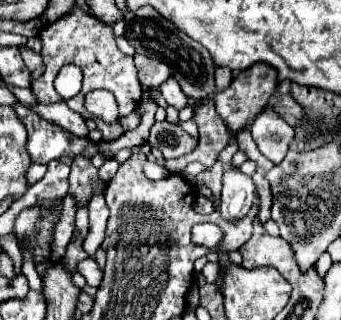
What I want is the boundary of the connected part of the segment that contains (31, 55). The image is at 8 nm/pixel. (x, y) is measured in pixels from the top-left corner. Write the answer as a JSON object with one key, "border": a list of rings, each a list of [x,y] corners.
{"border":[[[20,46],[20,52],[22,52],[22,58],[24,58],[24,64],[26,64],[26,68],[30,70],[30,76],[32,76],[32,80],[40,78],[40,76],[42,76],[42,70],[44,70],[42,56],[40,56],[40,54],[36,54],[36,52],[32,52],[32,50],[28,50],[26,46]]]}

